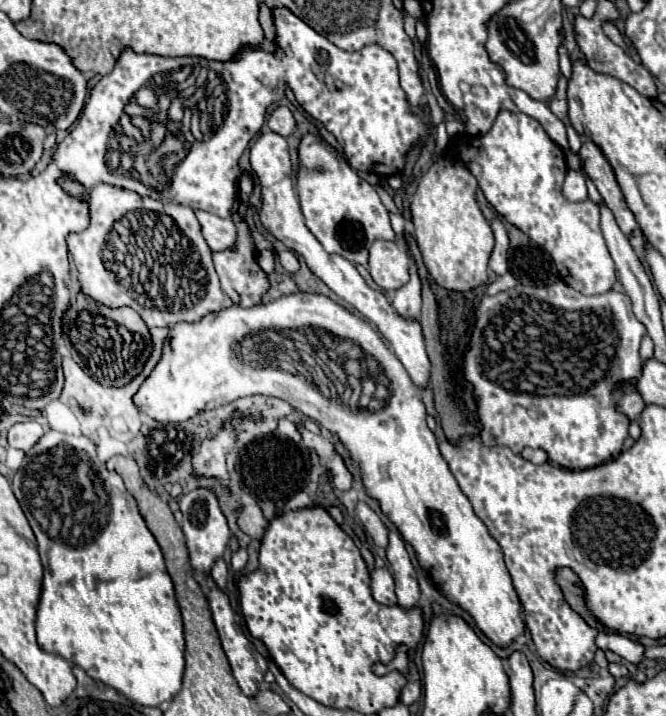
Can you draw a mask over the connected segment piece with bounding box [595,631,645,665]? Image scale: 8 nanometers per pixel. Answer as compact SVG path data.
M601 631L597 635L595 643L597 643L597 647L601 651L609 649L609 651L617 653L619 657L623 657L625 661L635 663L635 665L639 665L643 661L643 657L645 657L645 645L641 645L639 641L635 641L631 637L619 635L619 633L605 633L605 631Z

